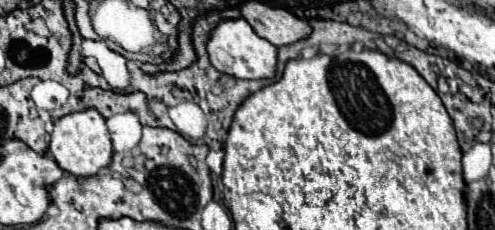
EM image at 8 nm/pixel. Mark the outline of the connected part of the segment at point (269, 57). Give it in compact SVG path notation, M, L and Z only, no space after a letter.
M224 19L224 21L220 21L210 31L206 51L208 51L212 67L218 69L220 73L228 73L228 75L238 77L238 79L274 77L276 47L270 41L258 37L244 19Z

